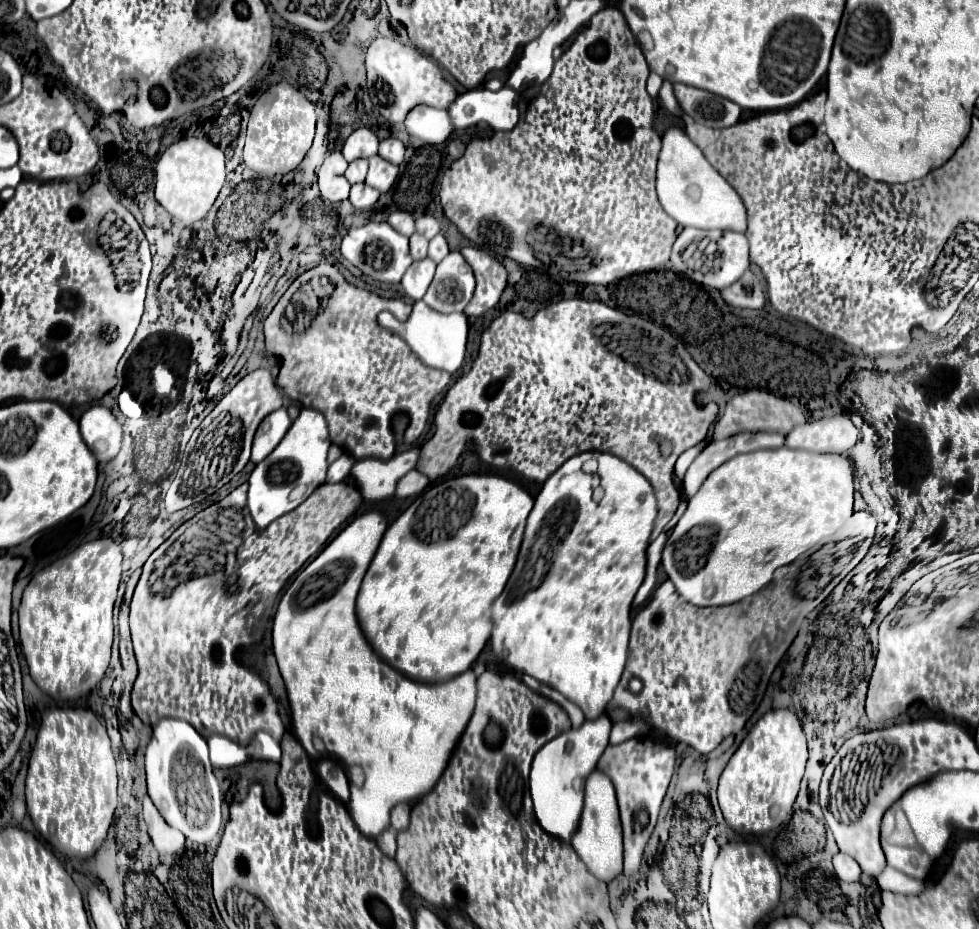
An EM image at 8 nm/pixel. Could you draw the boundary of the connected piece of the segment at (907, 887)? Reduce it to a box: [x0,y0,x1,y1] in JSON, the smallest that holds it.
[876,867,924,895]

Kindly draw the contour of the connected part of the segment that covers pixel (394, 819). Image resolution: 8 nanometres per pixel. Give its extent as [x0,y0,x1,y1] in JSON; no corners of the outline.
[388,803,410,833]

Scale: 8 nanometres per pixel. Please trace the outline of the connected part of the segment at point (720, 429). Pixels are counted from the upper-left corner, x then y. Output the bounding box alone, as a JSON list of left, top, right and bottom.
[714,389,806,439]

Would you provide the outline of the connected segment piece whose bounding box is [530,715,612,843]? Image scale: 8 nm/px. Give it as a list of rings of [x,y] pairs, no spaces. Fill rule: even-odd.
[[[606,715],[598,717],[596,721],[584,721],[582,727],[570,729],[548,741],[532,761],[530,793],[534,801],[536,821],[548,835],[564,843],[570,843],[578,829],[584,801],[584,781],[596,769],[600,755],[608,747],[610,727],[612,723]]]

